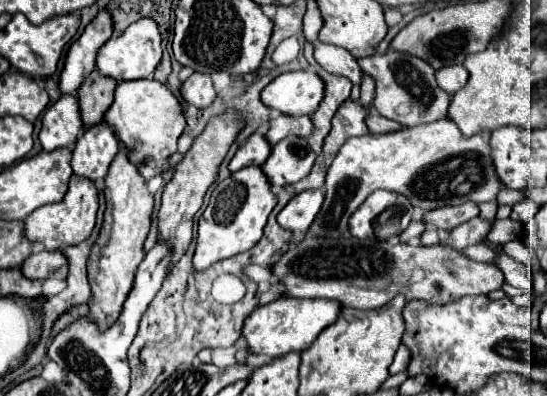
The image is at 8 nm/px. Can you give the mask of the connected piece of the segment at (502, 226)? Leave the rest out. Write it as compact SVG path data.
M495 219L493 223L493 231L489 231L487 235L487 241L491 245L505 245L507 241L513 241L519 237L519 231L521 231L521 223L513 221L513 219Z

